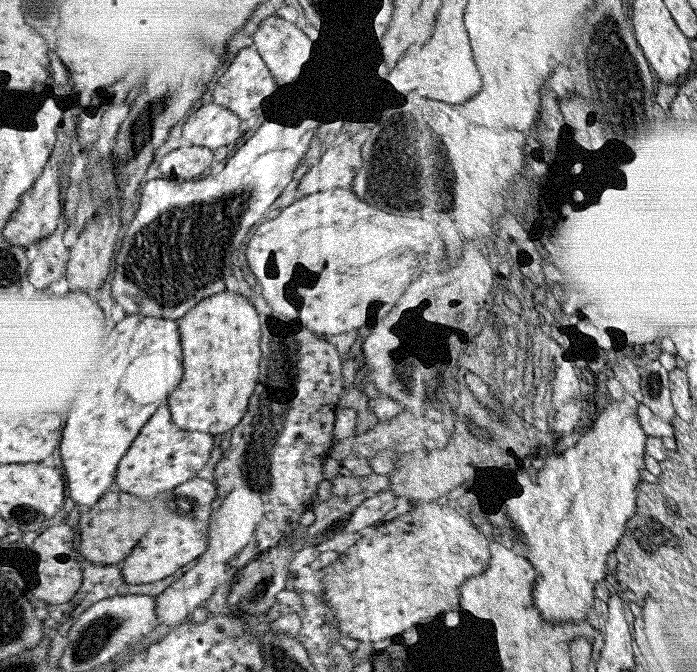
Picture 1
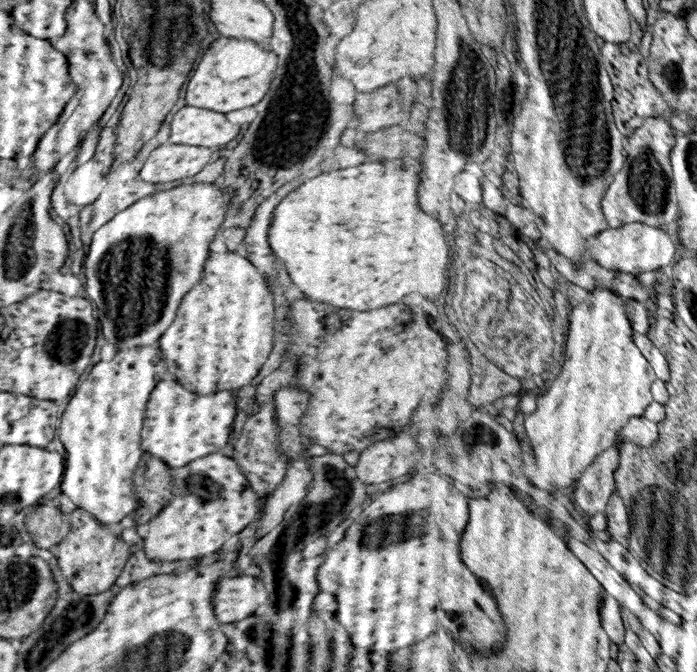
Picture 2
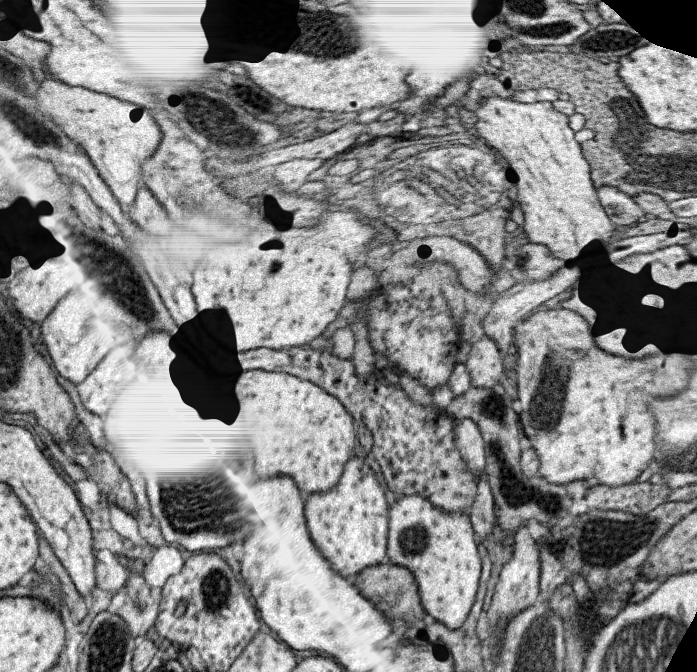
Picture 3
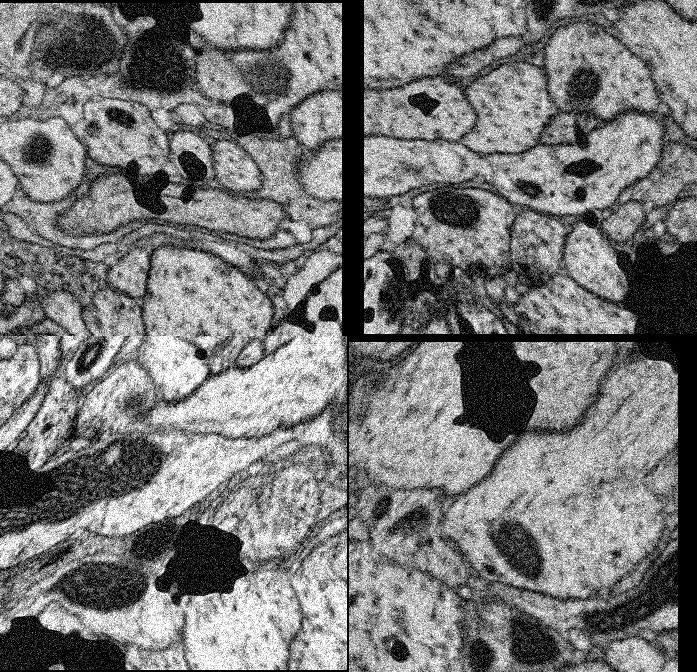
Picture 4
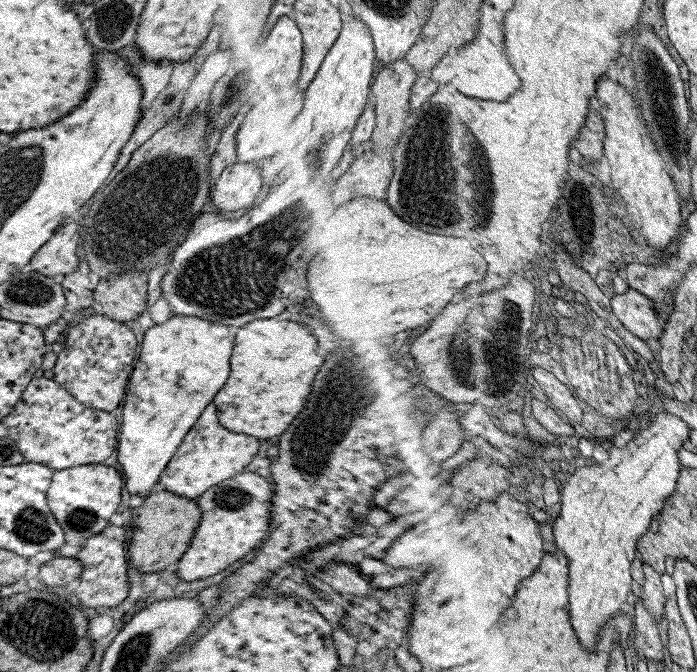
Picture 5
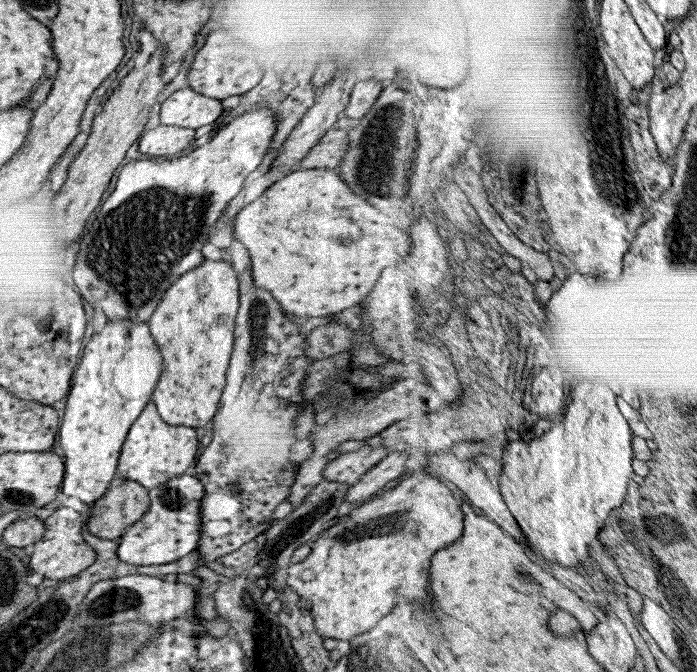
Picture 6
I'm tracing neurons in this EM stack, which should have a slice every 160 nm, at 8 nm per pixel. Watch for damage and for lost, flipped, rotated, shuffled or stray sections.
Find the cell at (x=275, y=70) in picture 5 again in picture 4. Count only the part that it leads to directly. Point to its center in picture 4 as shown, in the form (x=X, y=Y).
(x=122, y=135)

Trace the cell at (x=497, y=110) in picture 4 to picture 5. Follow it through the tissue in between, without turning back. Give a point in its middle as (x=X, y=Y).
(x=207, y=454)

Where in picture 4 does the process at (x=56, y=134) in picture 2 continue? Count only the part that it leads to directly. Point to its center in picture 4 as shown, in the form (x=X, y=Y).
(x=129, y=278)

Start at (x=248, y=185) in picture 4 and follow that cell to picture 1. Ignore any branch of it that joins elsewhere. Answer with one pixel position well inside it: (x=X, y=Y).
(x=188, y=162)

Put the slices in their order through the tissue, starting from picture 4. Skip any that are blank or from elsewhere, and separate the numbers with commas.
4, 2, 3, 6, 1, 5

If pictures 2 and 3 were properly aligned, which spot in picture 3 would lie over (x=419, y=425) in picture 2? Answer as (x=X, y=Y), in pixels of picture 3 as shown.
(x=478, y=310)

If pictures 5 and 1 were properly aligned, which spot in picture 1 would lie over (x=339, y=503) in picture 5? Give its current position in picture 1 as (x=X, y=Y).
(x=278, y=501)

